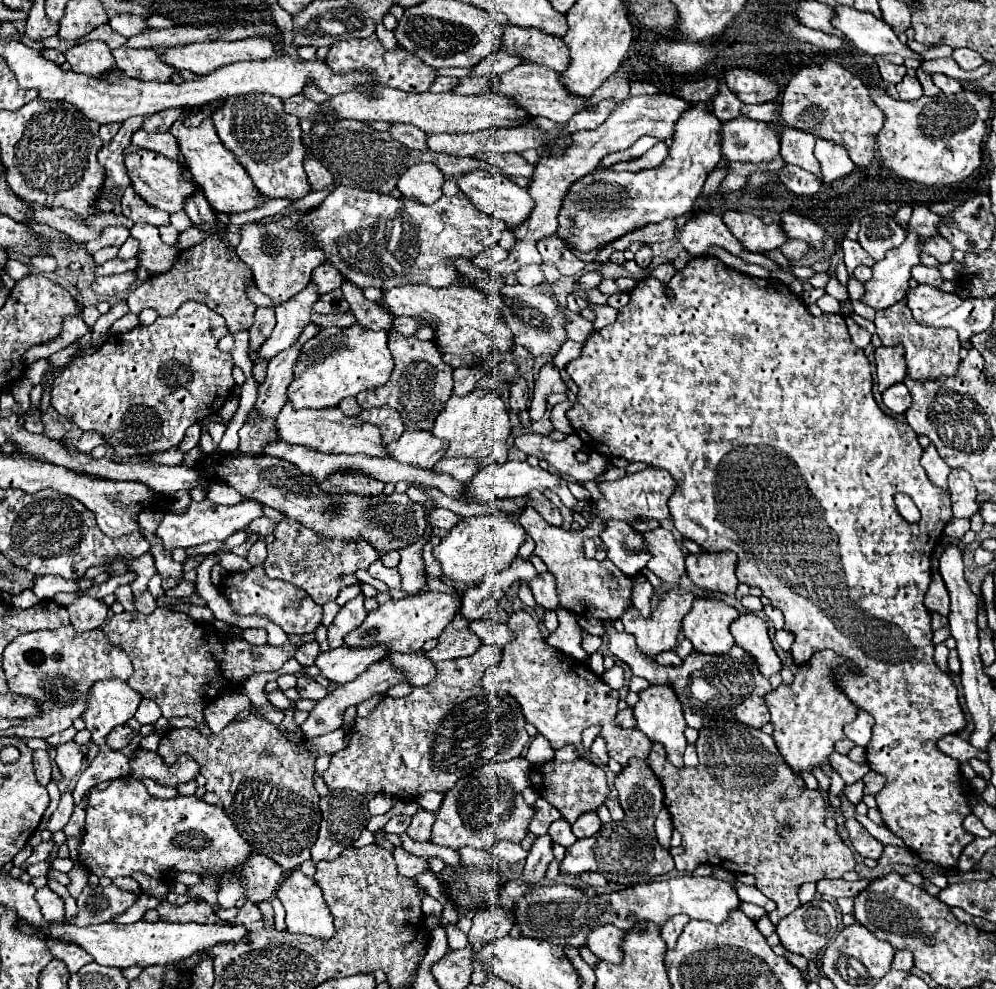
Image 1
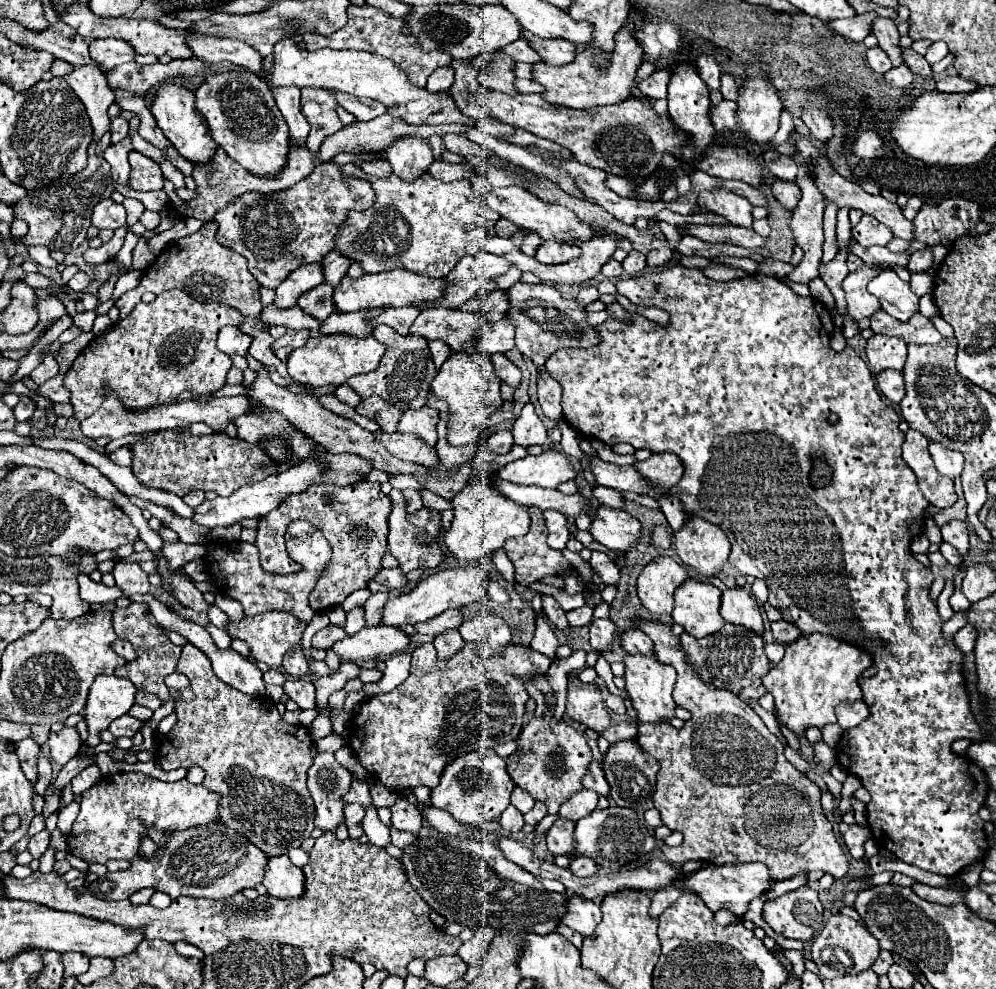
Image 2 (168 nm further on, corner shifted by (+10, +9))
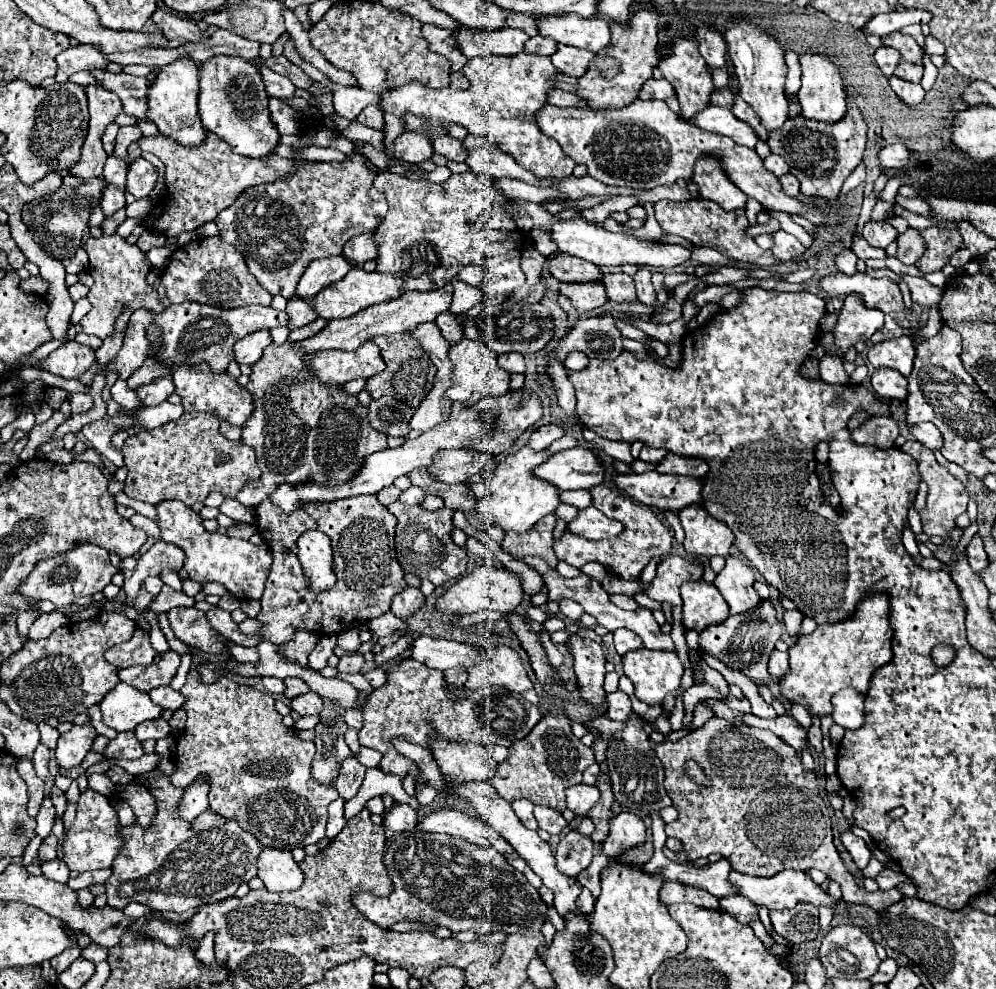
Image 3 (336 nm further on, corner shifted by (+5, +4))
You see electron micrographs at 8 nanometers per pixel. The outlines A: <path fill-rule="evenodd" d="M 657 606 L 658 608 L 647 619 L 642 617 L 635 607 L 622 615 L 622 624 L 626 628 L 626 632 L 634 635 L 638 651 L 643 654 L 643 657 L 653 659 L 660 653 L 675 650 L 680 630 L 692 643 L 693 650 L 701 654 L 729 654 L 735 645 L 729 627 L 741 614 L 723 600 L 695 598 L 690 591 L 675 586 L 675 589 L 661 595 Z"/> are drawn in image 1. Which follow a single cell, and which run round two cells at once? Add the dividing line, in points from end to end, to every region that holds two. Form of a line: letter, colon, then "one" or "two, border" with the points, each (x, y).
A: two, border (695, 598), (691, 603), (691, 608), (682, 619), (681, 629)

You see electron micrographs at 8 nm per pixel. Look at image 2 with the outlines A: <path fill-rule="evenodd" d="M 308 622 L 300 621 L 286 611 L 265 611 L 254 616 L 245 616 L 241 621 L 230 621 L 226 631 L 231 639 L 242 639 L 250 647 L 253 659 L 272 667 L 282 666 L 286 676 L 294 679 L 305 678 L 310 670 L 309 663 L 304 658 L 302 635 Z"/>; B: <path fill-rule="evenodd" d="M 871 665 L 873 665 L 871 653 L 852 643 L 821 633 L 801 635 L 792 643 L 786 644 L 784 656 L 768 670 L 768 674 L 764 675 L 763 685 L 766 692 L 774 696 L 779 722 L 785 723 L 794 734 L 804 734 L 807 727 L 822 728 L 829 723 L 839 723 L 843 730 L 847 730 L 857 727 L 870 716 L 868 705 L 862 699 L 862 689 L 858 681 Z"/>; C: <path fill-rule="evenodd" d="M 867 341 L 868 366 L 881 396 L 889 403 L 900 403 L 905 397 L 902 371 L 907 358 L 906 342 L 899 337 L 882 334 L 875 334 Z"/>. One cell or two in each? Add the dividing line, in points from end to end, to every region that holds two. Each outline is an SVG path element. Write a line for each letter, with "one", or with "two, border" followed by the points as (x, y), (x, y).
A: two, border (300, 648), (293, 647), (283, 657), (281, 665)
B: two, border (861, 699), (842, 701), (834, 709), (837, 722)
C: two, border (901, 372), (892, 368), (886, 368), (874, 375)

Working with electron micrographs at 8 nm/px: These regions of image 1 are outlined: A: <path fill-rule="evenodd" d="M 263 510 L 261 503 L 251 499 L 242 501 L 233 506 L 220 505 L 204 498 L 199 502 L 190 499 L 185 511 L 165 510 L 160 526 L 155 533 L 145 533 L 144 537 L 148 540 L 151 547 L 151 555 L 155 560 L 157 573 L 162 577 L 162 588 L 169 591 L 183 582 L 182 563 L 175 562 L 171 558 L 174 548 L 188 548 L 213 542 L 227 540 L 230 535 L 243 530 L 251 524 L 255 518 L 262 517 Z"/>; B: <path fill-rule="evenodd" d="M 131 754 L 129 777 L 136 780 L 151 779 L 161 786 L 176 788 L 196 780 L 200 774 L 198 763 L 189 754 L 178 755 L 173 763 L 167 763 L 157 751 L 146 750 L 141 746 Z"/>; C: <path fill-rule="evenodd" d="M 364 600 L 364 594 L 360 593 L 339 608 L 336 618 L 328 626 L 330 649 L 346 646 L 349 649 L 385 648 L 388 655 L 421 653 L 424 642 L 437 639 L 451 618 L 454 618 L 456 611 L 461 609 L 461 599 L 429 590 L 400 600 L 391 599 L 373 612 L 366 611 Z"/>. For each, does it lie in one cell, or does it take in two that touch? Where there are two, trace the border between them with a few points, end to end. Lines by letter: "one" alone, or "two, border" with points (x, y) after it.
A: two, border (155, 533), (160, 549), (170, 555)
B: one
C: two, border (368, 612), (359, 624), (342, 639), (343, 645)

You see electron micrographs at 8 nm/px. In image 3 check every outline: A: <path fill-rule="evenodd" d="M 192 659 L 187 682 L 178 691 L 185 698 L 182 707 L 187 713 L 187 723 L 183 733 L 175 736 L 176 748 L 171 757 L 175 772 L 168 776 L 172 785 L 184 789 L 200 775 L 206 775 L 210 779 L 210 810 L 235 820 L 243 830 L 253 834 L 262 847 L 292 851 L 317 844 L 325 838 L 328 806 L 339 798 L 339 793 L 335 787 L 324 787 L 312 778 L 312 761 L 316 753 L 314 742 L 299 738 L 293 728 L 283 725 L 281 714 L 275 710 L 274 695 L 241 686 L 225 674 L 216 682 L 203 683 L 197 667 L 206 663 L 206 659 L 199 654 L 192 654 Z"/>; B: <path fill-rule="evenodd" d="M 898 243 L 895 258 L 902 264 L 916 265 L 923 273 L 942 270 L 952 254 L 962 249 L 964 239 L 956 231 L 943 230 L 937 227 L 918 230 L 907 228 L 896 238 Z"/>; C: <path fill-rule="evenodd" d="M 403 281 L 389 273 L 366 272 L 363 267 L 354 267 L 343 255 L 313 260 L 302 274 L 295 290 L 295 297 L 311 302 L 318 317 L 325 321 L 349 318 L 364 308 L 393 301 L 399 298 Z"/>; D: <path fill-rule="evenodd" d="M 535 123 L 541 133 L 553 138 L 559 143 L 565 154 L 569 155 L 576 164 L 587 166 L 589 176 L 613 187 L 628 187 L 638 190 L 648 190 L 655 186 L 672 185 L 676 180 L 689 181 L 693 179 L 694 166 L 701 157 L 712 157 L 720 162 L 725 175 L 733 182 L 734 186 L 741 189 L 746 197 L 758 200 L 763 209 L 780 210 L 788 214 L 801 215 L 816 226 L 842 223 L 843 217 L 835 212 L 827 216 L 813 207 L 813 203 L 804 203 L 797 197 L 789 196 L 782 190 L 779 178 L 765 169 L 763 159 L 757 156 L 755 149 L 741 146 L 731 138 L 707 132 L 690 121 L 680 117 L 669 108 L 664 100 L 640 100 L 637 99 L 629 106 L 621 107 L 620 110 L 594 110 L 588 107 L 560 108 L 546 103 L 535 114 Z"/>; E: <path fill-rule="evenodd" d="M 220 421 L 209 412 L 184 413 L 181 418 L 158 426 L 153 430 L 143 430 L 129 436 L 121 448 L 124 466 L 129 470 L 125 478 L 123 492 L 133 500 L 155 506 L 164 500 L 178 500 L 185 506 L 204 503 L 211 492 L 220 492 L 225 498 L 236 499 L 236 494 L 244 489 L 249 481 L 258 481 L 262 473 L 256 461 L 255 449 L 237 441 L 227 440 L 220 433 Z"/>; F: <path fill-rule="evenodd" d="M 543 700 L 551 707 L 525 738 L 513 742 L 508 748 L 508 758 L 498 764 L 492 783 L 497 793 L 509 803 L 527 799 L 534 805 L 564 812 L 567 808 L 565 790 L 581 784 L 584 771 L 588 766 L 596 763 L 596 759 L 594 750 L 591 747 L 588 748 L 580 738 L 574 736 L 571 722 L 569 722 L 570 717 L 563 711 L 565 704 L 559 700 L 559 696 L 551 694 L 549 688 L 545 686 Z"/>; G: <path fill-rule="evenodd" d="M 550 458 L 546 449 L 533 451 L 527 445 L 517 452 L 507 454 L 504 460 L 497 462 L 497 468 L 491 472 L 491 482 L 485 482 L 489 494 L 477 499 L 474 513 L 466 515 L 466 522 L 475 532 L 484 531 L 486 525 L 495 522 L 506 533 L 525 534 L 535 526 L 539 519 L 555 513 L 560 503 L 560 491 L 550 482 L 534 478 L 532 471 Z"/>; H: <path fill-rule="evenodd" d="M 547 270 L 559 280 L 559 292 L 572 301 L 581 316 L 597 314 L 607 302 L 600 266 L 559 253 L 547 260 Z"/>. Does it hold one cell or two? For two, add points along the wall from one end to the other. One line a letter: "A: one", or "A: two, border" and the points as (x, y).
A: one
B: two, border (920, 230), (925, 248), (915, 262), (916, 264)
C: two, border (354, 267), (342, 277), (306, 299)
D: one
E: one
F: one
G: one
H: two, border (601, 280), (580, 281), (560, 282)

